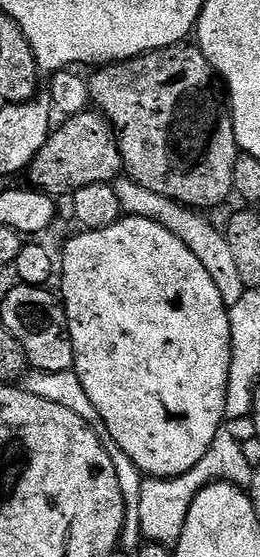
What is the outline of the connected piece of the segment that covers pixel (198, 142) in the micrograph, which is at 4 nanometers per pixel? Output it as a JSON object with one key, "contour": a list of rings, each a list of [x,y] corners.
{"contour":[[[183,41],[174,43],[171,47],[161,47],[155,51],[147,51],[144,55],[137,55],[134,59],[126,59],[122,63],[113,65],[102,65],[97,68],[94,76],[89,76],[90,102],[97,110],[102,112],[110,127],[114,130],[114,136],[118,138],[118,148],[122,154],[122,165],[125,174],[143,186],[144,189],[152,193],[160,194],[162,197],[174,199],[184,207],[193,209],[203,209],[202,207],[218,207],[226,198],[234,195],[234,182],[232,173],[236,173],[236,161],[240,154],[240,148],[236,141],[234,132],[234,116],[224,98],[223,92],[214,88],[214,79],[216,83],[216,72],[213,65],[204,57],[204,53],[189,42]]]}

